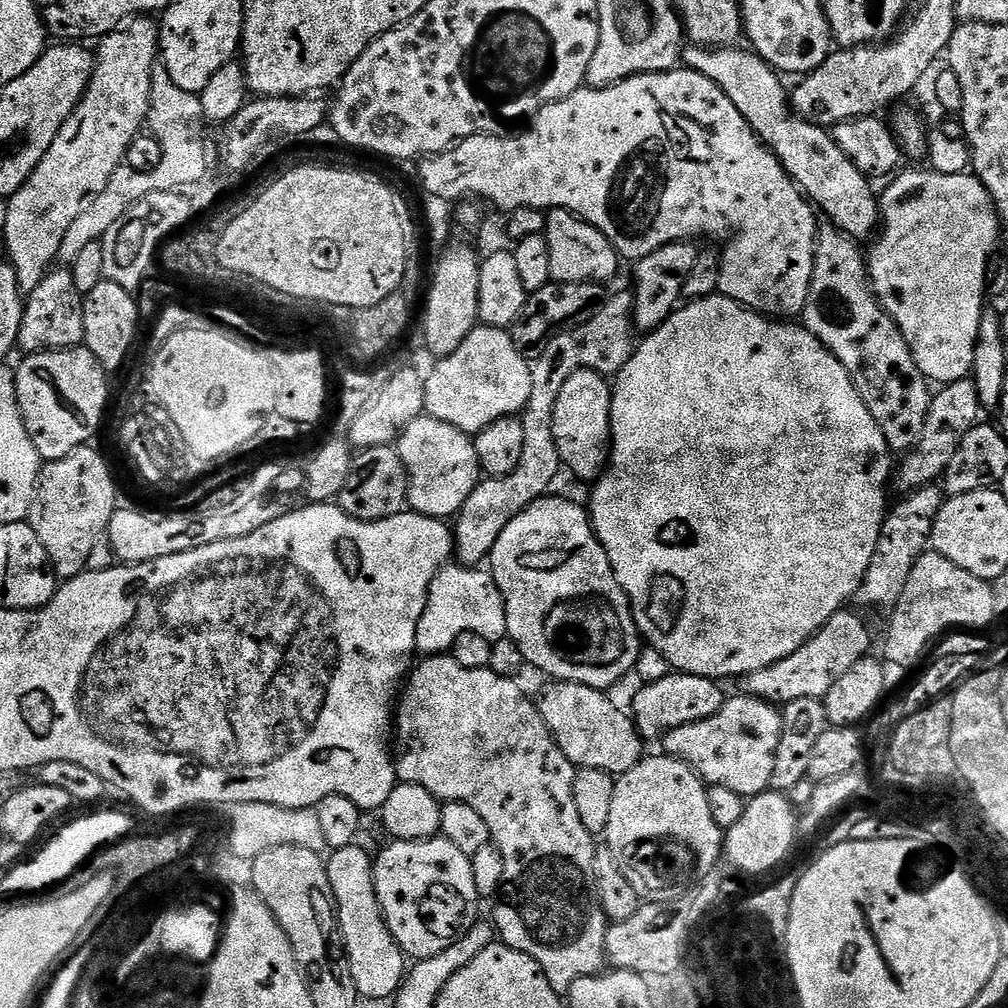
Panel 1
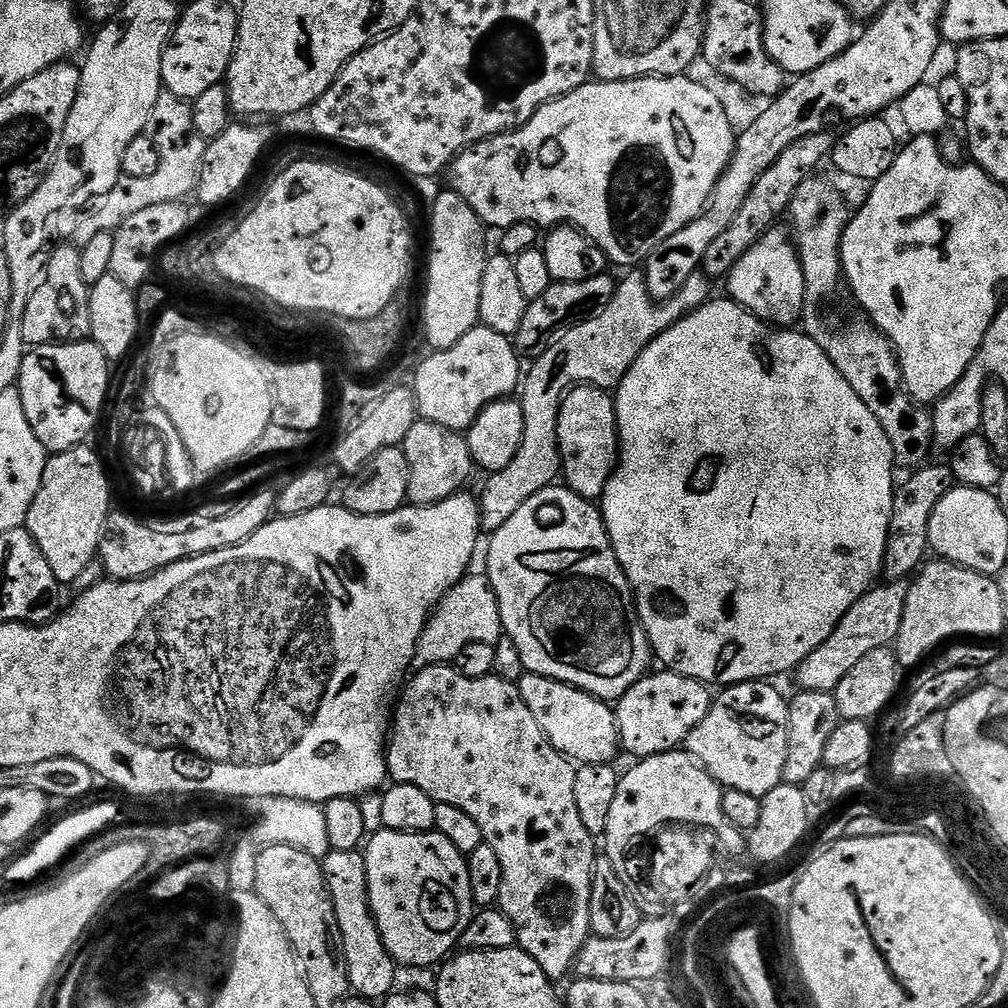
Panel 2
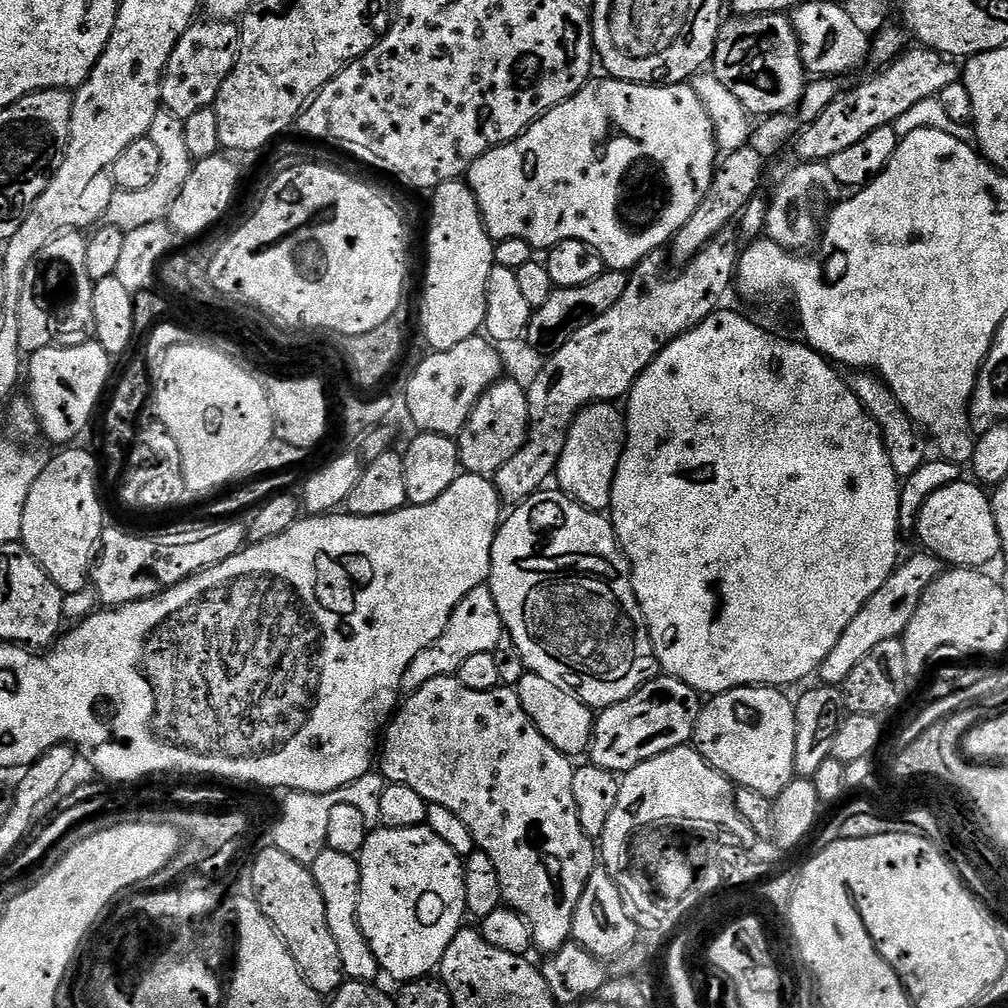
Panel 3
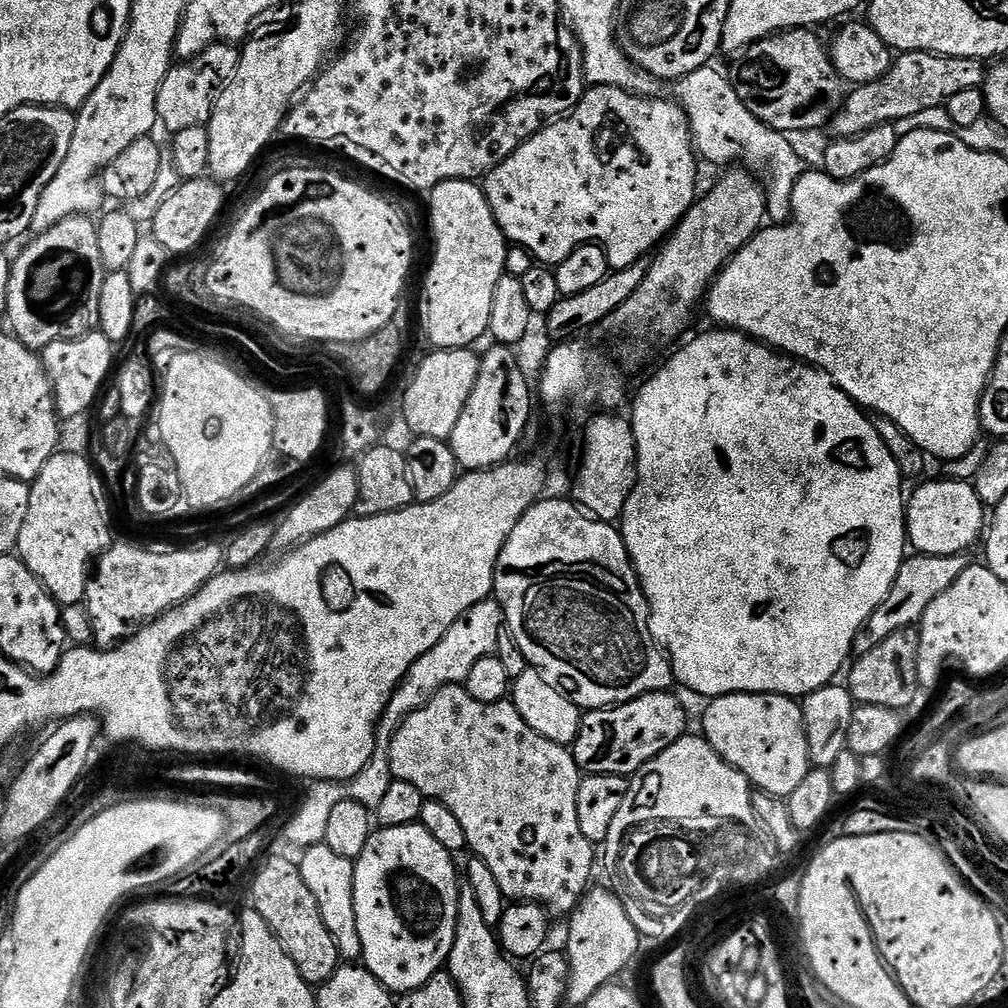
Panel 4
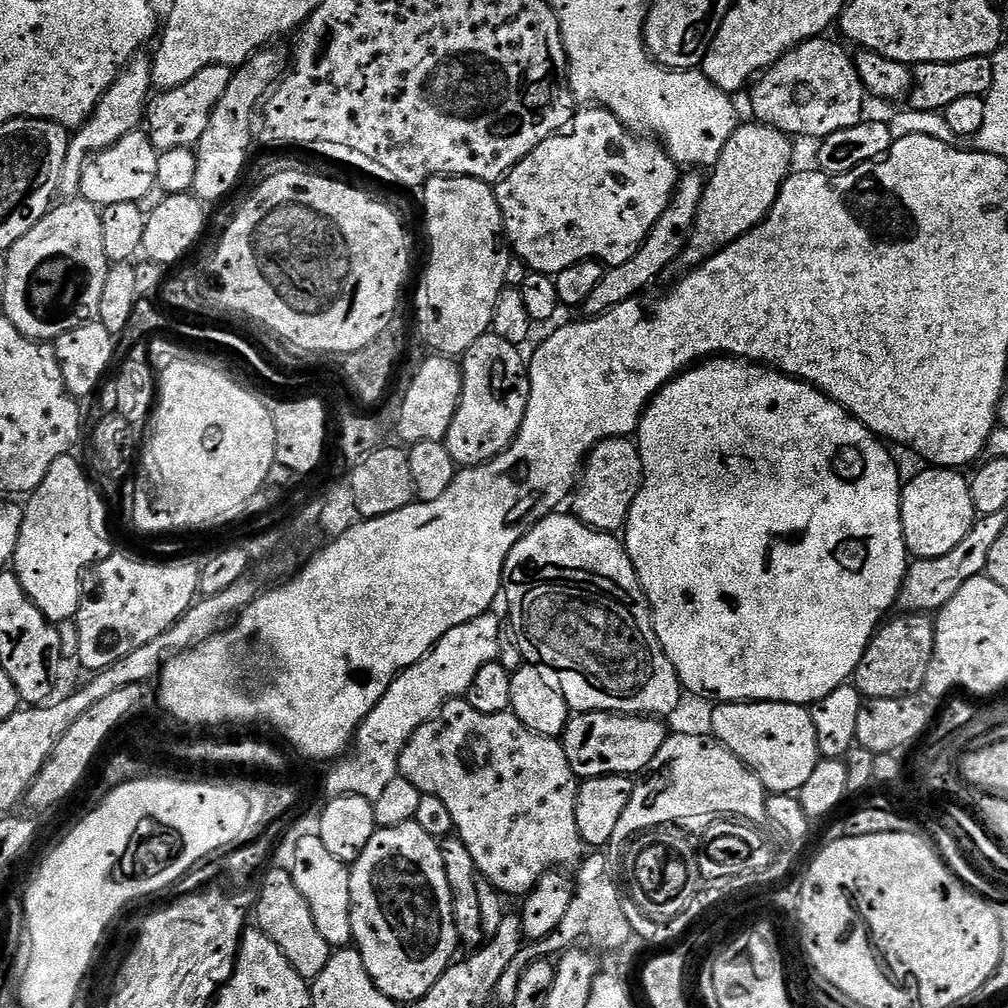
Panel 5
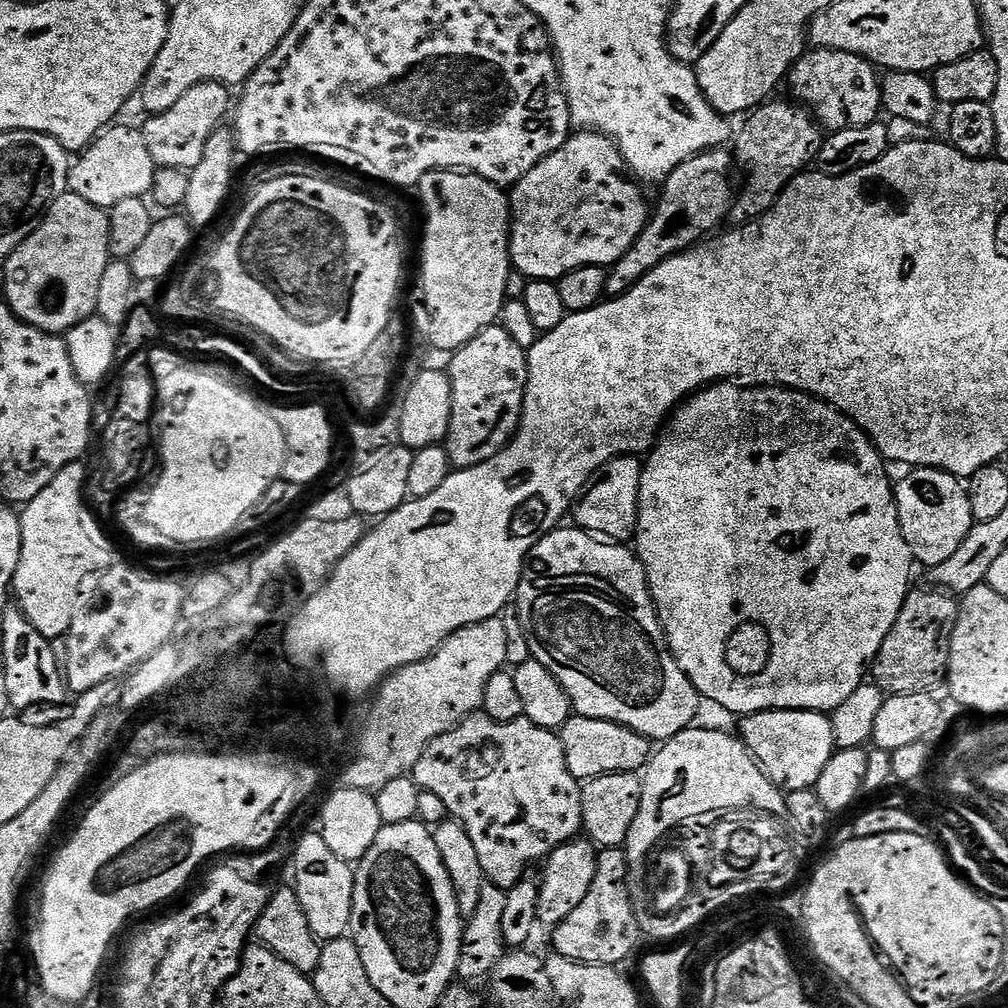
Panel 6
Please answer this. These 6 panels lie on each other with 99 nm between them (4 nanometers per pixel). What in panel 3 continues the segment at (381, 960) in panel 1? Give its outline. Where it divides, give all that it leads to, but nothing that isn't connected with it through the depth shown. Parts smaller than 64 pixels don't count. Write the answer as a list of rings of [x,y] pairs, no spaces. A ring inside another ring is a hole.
[[[325,847],[322,854],[311,865],[314,882],[318,882],[318,890],[322,890],[322,902],[326,902],[326,922],[330,926],[330,934],[334,934],[334,943],[338,946],[338,954],[342,957],[342,970],[348,980],[375,981],[381,975],[378,958],[374,958],[374,950],[366,942],[362,934],[362,926],[358,918],[358,902],[360,901],[360,862],[350,854],[338,854],[338,850]]]

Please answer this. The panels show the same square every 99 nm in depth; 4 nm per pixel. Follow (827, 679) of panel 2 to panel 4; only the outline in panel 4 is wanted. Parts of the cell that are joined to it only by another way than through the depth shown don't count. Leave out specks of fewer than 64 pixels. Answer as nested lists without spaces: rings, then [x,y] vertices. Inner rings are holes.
[[[964,554],[959,556],[909,555],[898,570],[898,578],[890,594],[884,599],[882,606],[878,606],[874,614],[870,614],[870,618],[864,623],[860,633],[856,635],[856,641],[852,647],[853,653],[856,656],[866,654],[874,650],[878,642],[886,642],[886,638],[890,638],[894,630],[919,625],[922,614],[926,614],[926,606],[930,606],[930,602],[934,602],[934,598],[938,598],[942,590],[950,590],[950,586],[958,582],[958,574],[962,574],[962,570],[966,570],[969,563],[969,557]]]

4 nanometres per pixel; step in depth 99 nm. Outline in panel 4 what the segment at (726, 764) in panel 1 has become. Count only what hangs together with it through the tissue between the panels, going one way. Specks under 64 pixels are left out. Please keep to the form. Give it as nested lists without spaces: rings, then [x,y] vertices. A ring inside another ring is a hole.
[[[739,692],[707,701],[702,735],[724,761],[740,771],[753,789],[787,798],[812,768],[800,704],[791,696]]]

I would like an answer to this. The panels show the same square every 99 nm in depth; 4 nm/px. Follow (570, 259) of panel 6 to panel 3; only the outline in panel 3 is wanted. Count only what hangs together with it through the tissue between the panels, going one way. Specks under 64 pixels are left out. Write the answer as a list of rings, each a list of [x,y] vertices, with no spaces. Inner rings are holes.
[[[593,79],[582,90],[578,90],[578,94],[545,112],[512,143],[499,144],[482,154],[482,158],[478,158],[468,167],[466,183],[480,207],[484,229],[492,235],[493,241],[522,238],[533,250],[551,250],[567,240],[586,242],[601,256],[609,269],[624,274],[635,268],[638,262],[642,262],[642,258],[659,253],[660,247],[663,244],[665,247],[671,241],[672,235],[682,230],[686,222],[690,222],[694,210],[698,210],[702,198],[706,198],[706,190],[710,190],[710,182],[718,167],[718,149],[712,119],[706,114],[706,108],[702,106],[691,83],[631,84],[625,80],[603,79]]]

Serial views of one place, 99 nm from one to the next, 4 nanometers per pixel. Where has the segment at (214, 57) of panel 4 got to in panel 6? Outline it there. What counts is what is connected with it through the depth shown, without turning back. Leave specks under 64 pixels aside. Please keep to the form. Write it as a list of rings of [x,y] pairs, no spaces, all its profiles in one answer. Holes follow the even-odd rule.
[[[198,82],[198,86],[186,90],[186,94],[182,94],[182,98],[170,106],[170,110],[147,117],[148,121],[142,124],[142,131],[146,138],[146,150],[150,150],[150,158],[154,158],[157,168],[176,168],[180,172],[188,172],[202,162],[206,142],[210,142],[227,116],[229,119],[234,96],[228,92],[231,91],[227,84]]]

